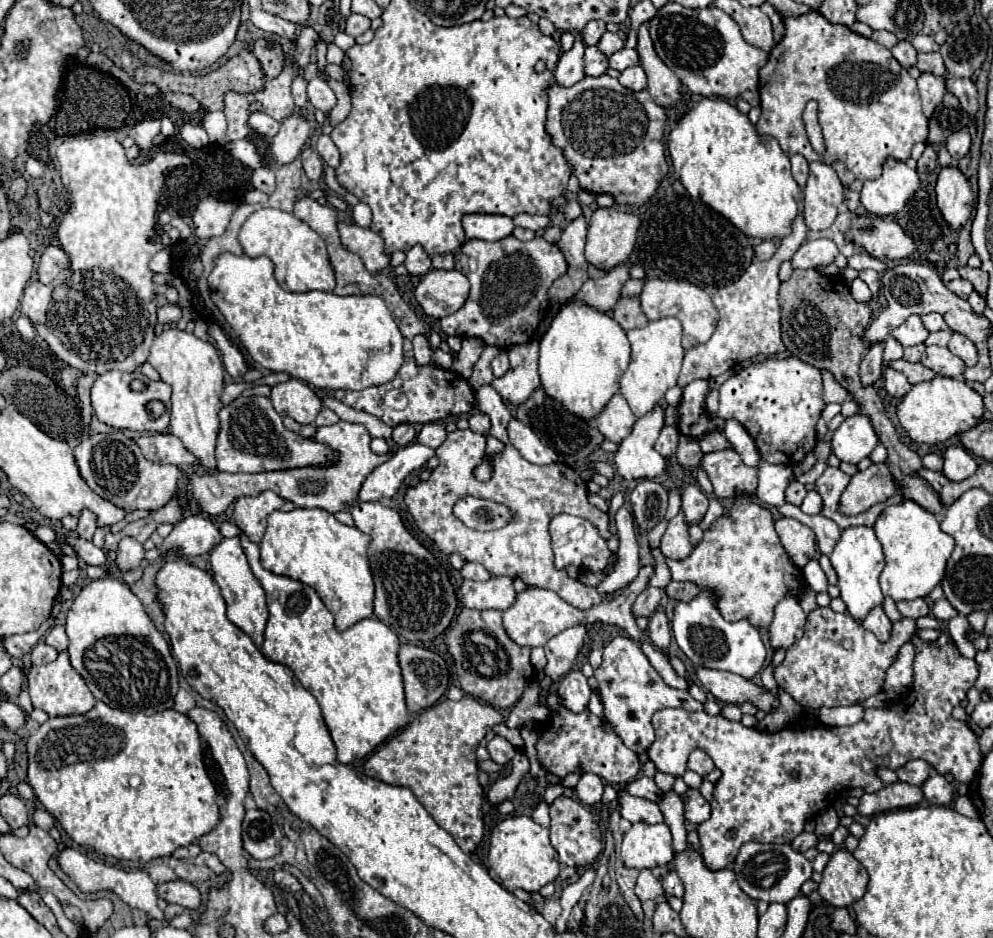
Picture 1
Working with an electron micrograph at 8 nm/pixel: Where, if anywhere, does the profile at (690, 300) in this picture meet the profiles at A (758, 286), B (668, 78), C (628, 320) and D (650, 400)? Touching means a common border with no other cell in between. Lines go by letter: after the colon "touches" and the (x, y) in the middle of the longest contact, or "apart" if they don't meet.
A: touches (716, 324)
B: apart
C: touches (641, 309)
D: touches (680, 324)

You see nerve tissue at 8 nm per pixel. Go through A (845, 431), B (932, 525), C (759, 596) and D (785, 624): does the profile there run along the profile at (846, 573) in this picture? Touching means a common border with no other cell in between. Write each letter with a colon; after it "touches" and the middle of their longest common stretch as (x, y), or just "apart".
A: apart
B: touches (884, 560)
C: apart
D: apart

